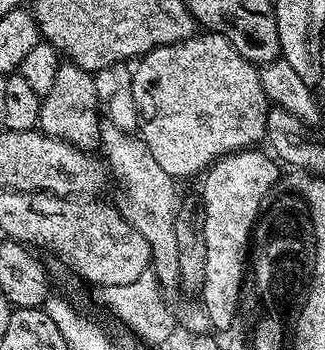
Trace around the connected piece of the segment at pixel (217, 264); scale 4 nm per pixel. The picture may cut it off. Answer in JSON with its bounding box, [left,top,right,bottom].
[201,148,281,332]

